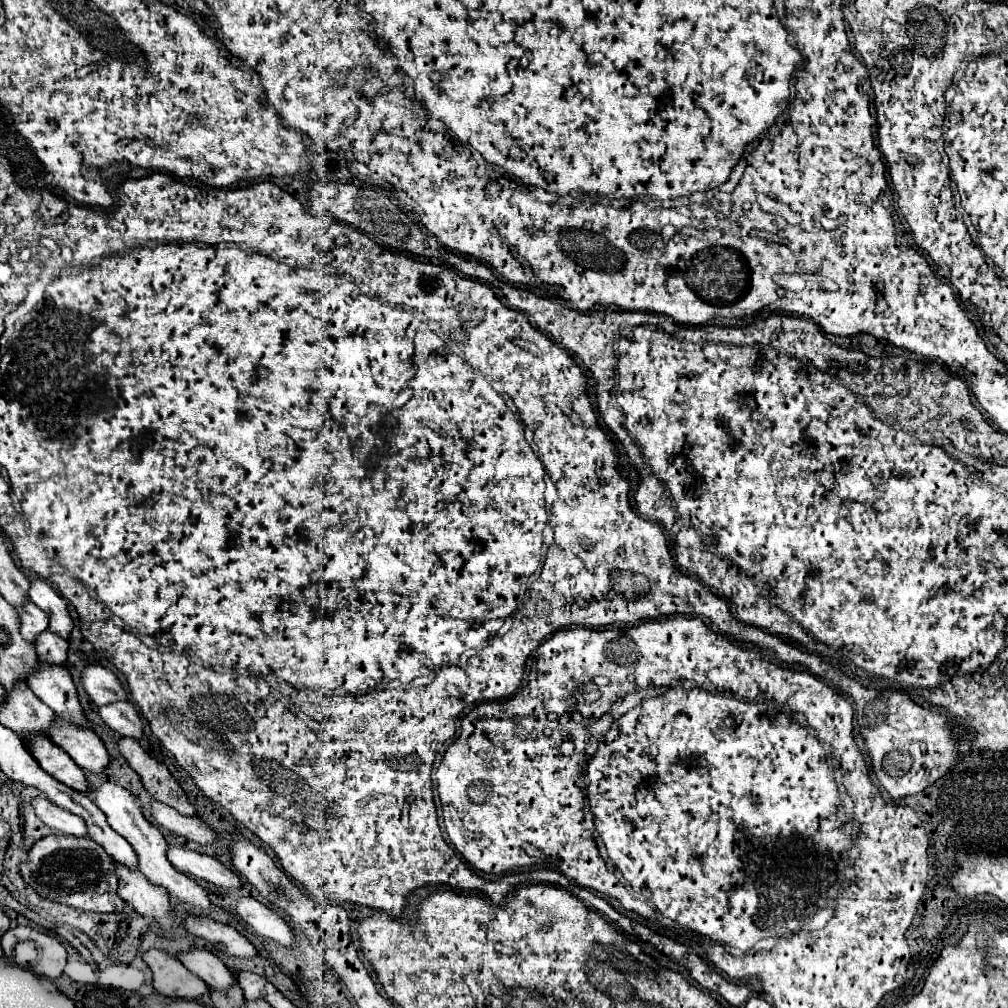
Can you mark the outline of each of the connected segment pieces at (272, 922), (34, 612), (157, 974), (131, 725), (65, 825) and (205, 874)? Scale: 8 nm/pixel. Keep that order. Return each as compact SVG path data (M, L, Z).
M243 897L237 901L235 911L241 915L241 919L255 929L257 935L277 941L283 947L295 945L295 931L289 927L277 913L261 905L259 901L251 897Z
M25 603L23 607L17 609L19 617L21 617L21 635L27 641L35 643L35 635L39 635L39 631L45 631L49 627L49 619L47 615L35 605L35 603Z
M149 949L143 953L143 961L153 971L153 987L157 993L165 997L181 997L181 999L197 999L209 993L205 981L185 969L173 955Z
M119 701L119 703L99 707L99 715L119 735L133 737L133 739L143 737L143 723L141 723L141 717L139 717L133 703Z
M39 795L31 801L31 805L35 809L35 815L53 831L59 831L63 835L75 835L75 837L87 835L87 825L83 823L83 819L79 819L77 815L53 805L49 799L43 799Z
M169 847L167 857L175 869L179 869L185 875L193 875L195 879L205 879L213 885L219 885L229 891L237 891L243 887L239 875L225 865L221 865L215 857L189 851L183 847Z

